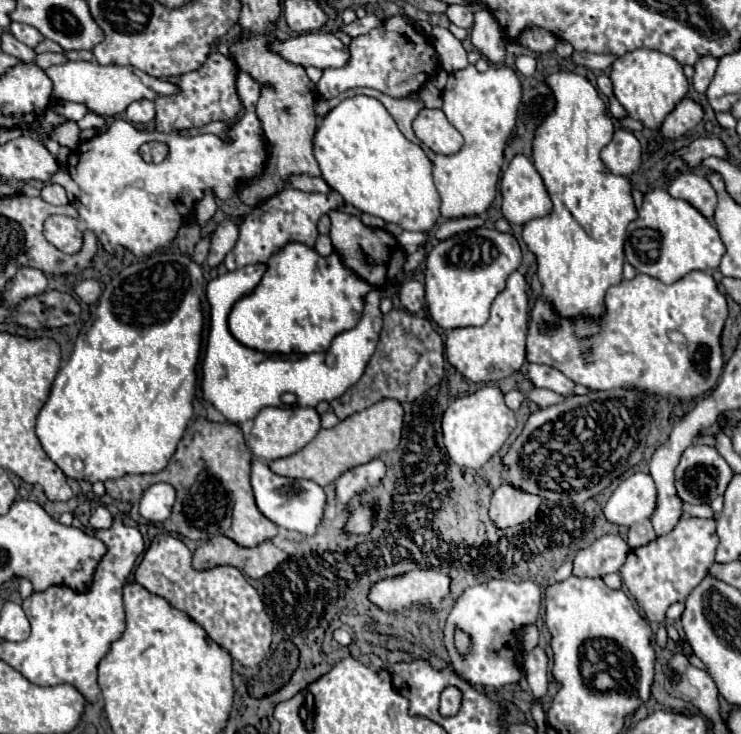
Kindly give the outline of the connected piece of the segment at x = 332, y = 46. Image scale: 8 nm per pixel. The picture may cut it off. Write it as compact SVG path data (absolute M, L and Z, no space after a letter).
M306 33L306 35L296 35L290 39L274 39L270 45L272 51L282 55L284 59L298 63L302 67L318 67L318 69L332 69L332 67L344 67L348 63L348 47L334 35L334 33Z

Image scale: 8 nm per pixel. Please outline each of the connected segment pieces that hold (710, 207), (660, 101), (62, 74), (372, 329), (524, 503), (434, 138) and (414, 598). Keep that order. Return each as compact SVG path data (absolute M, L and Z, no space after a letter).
M678 173L676 177L670 179L666 191L676 199L690 201L704 217L712 221L714 207L716 207L716 191L702 175Z
M636 49L628 55L618 57L612 63L610 79L614 83L614 95L624 105L632 119L642 121L648 129L658 129L664 117L686 97L688 79L684 77L682 65L676 63L670 55L652 49Z
M66 61L56 67L48 67L46 75L54 83L52 97L56 101L70 101L82 103L92 113L102 117L116 117L124 113L132 101L138 99L156 99L158 95L172 95L176 93L176 85L150 77L148 73L136 67L120 67L120 65L98 65L96 61Z
M246 265L242 269L218 275L206 285L210 331L202 359L202 395L230 423L244 423L248 419L254 419L264 407L278 407L278 397L282 393L294 393L300 407L316 407L320 401L330 403L332 399L338 399L340 395L344 395L344 391L348 391L348 387L352 387L352 383L362 377L364 367L376 349L376 341L382 329L382 313L378 309L380 295L378 291L370 291L366 295L366 307L360 323L354 329L336 335L328 351L310 353L298 361L282 361L266 355L262 361L256 363L256 355L262 353L240 345L230 335L226 319L232 305L258 285L264 271L266 265Z
M502 485L494 491L490 503L490 519L494 527L508 529L518 523L526 523L532 515L536 515L542 499L538 495L524 493L512 485Z
M422 107L412 127L414 127L416 137L424 145L428 145L434 153L440 153L440 155L452 155L464 143L460 131L452 127L452 123L448 123L442 109Z
M418 569L418 571L404 573L402 577L392 577L392 579L378 581L376 585L372 585L368 597L374 605L378 605L384 611L404 611L406 607L412 607L412 605L436 609L440 605L440 601L448 595L448 583L450 583L450 579L442 573L438 573L438 571Z

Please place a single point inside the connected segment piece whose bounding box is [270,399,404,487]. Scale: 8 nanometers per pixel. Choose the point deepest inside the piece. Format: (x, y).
(364, 436)

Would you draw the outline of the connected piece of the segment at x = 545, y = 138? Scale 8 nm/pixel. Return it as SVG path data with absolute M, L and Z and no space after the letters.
M571 71L550 73L549 76L546 75L546 83L553 93L556 106L552 109L552 115L548 115L548 119L544 119L544 123L540 123L536 129L536 139L532 143L532 161L548 189L552 211L544 217L528 221L524 225L522 239L536 255L540 265L540 283L544 297L560 311L562 317L600 315L604 311L606 289L622 281L626 227L632 219L636 219L636 207L630 195L632 185L628 177L612 175L600 159L600 151L612 141L614 121L598 89L586 77Z

